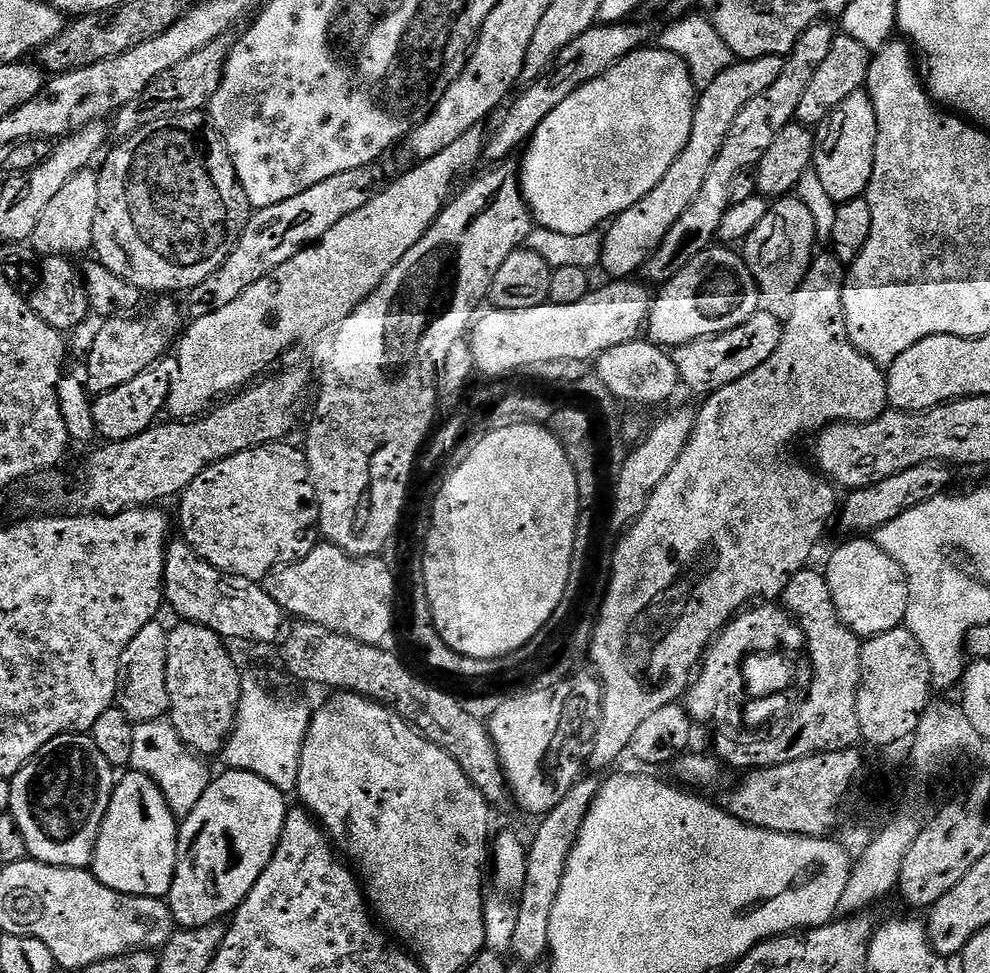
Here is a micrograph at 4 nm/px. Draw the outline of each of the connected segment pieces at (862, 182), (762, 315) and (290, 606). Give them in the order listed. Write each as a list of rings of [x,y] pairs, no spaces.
[[[867,91],[850,94],[842,106],[828,115],[828,119],[815,129],[816,149],[812,155],[812,168],[822,181],[826,194],[837,204],[859,200],[868,191],[870,174],[874,170],[874,150],[878,138],[878,122],[874,114],[874,102]]]
[[[761,310],[753,314],[742,326],[734,326],[734,330],[726,330],[717,336],[703,336],[688,344],[679,344],[671,349],[670,355],[680,375],[680,383],[686,389],[711,394],[730,382],[738,382],[750,370],[758,370],[774,350],[778,350],[778,342],[784,333],[781,317]]]
[[[320,542],[306,558],[271,573],[266,587],[289,617],[314,621],[364,644],[383,645],[392,632],[396,580],[380,556],[352,556],[337,544]]]

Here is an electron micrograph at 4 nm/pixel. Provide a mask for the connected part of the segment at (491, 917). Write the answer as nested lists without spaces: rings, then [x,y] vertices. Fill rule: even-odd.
[[[502,830],[492,840],[492,867],[490,879],[483,896],[483,926],[485,949],[499,956],[507,957],[512,950],[515,927],[522,889],[525,886],[528,865],[527,845],[512,830]]]

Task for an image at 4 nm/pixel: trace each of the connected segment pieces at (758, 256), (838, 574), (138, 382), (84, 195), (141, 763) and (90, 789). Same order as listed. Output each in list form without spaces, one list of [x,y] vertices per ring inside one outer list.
[[[795,196],[781,197],[770,207],[756,228],[742,244],[742,255],[752,277],[763,293],[776,296],[779,292],[791,294],[809,272],[816,254],[816,227],[810,210]]]
[[[860,539],[864,540],[852,540],[849,544],[842,545],[829,558],[826,575],[830,586],[830,594],[834,598],[834,606],[842,618],[842,622],[854,635],[867,638],[878,634],[886,634],[886,630],[894,630],[903,625],[910,590],[908,589],[908,579],[904,573],[904,568],[898,566],[898,562],[894,562],[894,558],[890,558],[890,554],[886,554],[886,550],[882,550],[875,539]]]
[[[161,358],[145,372],[138,374],[138,378],[130,378],[130,382],[122,382],[122,386],[114,390],[99,393],[92,406],[99,435],[104,435],[103,439],[108,442],[129,440],[153,427],[165,411],[177,374],[178,362],[174,358]]]
[[[85,170],[74,174],[74,178],[50,198],[46,210],[42,210],[42,218],[38,218],[38,226],[30,241],[32,251],[41,257],[69,258],[75,257],[75,252],[89,251],[94,234],[94,214],[98,214],[98,175],[95,171]]]
[[[167,719],[145,720],[135,725],[134,751],[130,753],[131,771],[146,774],[160,787],[170,810],[177,818],[188,816],[212,784],[213,773],[208,773],[203,763],[207,764],[191,748],[186,747],[176,733],[175,726]]]
[[[65,734],[46,742],[46,746],[38,750],[35,758],[10,781],[10,816],[16,819],[16,828],[21,836],[19,839],[22,844],[24,839],[24,844],[28,847],[27,855],[50,866],[87,869],[92,863],[92,855],[96,853],[96,839],[106,818],[117,779],[117,769],[106,762],[106,757],[98,751],[98,746],[94,746],[91,735]]]

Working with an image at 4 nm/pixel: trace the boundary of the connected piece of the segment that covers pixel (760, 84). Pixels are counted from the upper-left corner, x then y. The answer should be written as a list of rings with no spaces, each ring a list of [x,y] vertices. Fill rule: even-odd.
[[[759,56],[753,60],[737,59],[714,82],[703,85],[696,101],[694,118],[692,119],[692,133],[690,142],[674,158],[674,166],[666,170],[662,182],[646,194],[630,210],[621,212],[607,225],[608,233],[605,231],[600,245],[599,267],[604,268],[605,277],[608,278],[632,278],[643,269],[644,263],[648,261],[648,255],[658,247],[662,238],[682,218],[682,214],[698,198],[698,190],[702,190],[702,182],[706,182],[706,173],[710,171],[714,158],[718,158],[718,150],[722,150],[722,142],[733,124],[734,118],[742,111],[742,106],[750,102],[762,90],[770,90],[774,82],[778,82],[778,74],[782,74],[785,57],[783,56]]]

